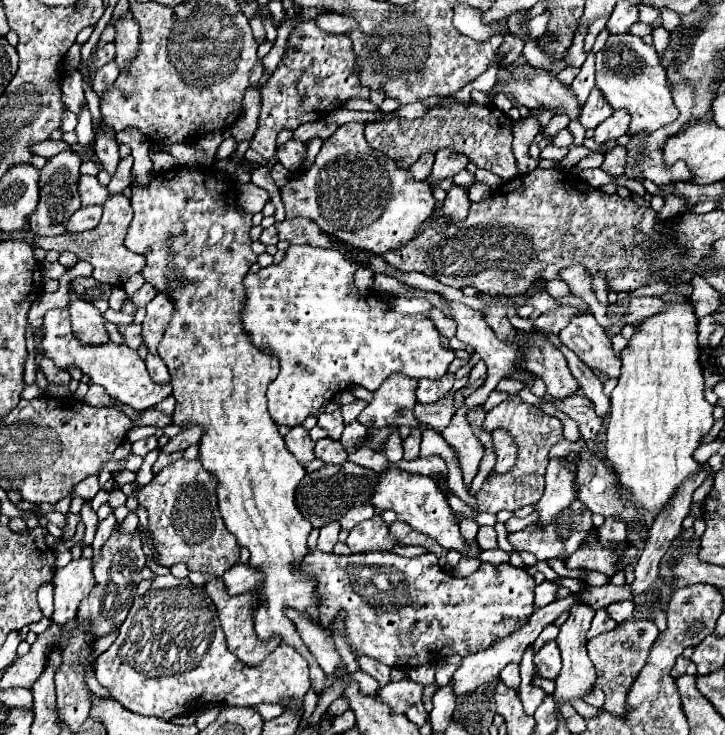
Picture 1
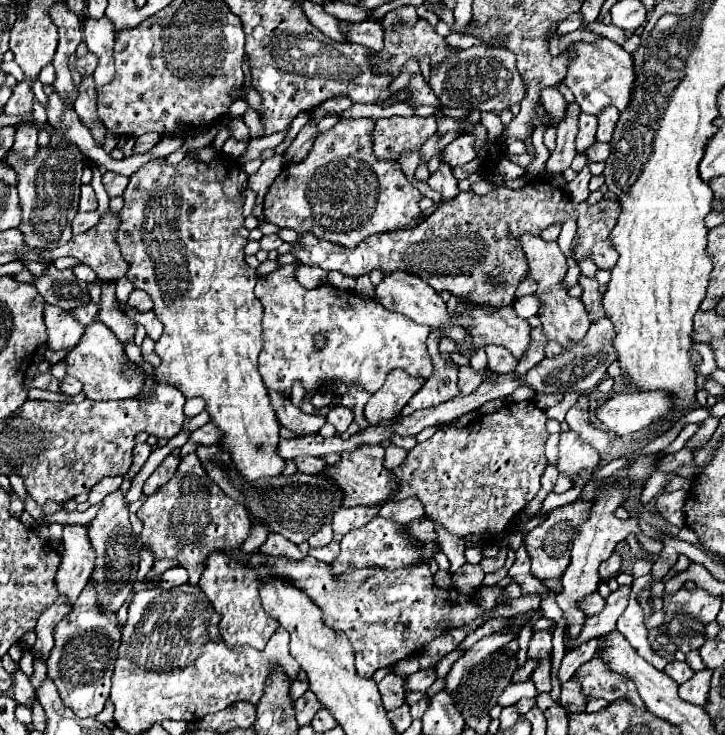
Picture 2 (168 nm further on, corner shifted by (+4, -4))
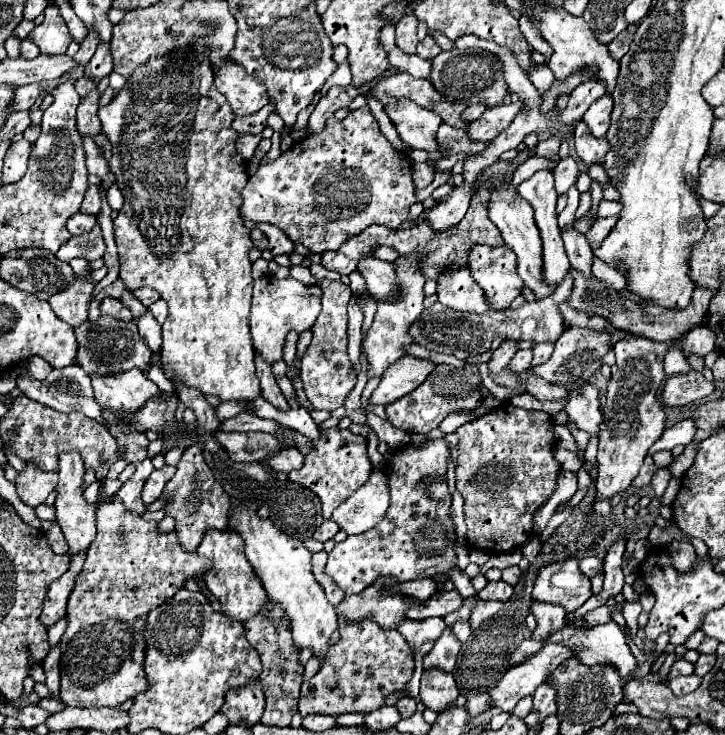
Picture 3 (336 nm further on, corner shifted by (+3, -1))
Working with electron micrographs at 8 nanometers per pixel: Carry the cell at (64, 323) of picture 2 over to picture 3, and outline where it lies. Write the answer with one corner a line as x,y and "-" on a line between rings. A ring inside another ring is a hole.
88,271
86,279
76,277
72,285
52,295
48,303
56,313
56,317
66,321
70,327
80,327
88,317
88,301
90,301
92,289
94,289
94,281
90,279
90,271

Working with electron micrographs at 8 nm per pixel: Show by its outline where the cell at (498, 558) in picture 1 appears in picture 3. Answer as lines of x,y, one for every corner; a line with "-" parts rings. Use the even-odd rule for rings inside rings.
500,579
500,581
490,581
478,595
482,599
502,599
502,601
506,601
506,599
512,597
512,593
514,593
512,585

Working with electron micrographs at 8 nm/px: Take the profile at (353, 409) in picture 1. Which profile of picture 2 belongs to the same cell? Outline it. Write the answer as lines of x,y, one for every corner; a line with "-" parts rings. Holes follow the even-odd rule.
351,384
351,386
347,386
347,392
345,392
343,398
341,398
341,404
347,406
347,408
351,408
351,410
355,412
355,422
361,426
361,430
365,430
365,428
371,426
371,424
365,420
365,416
363,416
363,408
365,408
369,396
371,396
369,392
365,392
363,388

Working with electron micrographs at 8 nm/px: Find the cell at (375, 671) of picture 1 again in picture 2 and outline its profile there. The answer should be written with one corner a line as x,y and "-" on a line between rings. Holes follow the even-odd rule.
389,674
381,684
379,684
381,700
385,704
385,710
395,710
401,704
405,704
405,692
403,692
403,680
401,676

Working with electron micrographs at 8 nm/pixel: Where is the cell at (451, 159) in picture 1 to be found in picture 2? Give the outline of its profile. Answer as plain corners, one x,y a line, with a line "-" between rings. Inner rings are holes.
461,134
457,140
453,140
445,148
445,162
449,162
451,168
467,164
475,158
475,136
473,134

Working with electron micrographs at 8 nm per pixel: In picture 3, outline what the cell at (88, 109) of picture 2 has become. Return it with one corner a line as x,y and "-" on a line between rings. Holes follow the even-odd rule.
100,43
92,61
88,61
88,65
84,67
84,77
90,81
100,81
104,79
108,73
112,71
112,55
110,55
110,45

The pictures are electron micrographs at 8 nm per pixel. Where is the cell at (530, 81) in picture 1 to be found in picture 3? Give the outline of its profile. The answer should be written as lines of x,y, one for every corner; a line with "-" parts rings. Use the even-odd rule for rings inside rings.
454,47
436,55
432,59
430,83
446,101
464,101
464,105
482,103
486,107
496,107
510,95
504,81
504,69
500,69
500,61
496,61
494,53
480,53
480,49
460,51

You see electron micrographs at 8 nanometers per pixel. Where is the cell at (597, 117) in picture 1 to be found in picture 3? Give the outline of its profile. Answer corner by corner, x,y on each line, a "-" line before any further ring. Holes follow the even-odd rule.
584,121
576,123
574,141
576,141
576,153
586,163
586,167
590,167
594,161
604,161
604,155
610,149
606,137
600,137
600,139
594,137
588,125
584,125

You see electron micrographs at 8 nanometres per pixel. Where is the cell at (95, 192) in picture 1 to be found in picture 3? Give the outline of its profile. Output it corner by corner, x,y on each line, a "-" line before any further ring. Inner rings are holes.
90,185
86,189
80,211
82,213
90,213
90,215
98,215
98,211
100,211
100,195
98,195
98,187
96,185

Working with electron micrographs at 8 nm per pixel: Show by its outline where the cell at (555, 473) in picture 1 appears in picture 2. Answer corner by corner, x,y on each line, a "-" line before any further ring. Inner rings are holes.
573,430
561,432
559,464
557,464
559,472
569,472
575,480
579,470
583,470
583,468
593,470
597,464
599,464
599,452
593,446
581,442

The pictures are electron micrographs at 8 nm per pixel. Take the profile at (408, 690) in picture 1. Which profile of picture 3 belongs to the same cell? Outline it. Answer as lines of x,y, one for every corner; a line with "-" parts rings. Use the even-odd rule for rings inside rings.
446,627
444,633
440,635
440,639
434,643
434,647
428,651
428,655
424,655
422,659
422,665
424,669
440,669
444,673
450,673
456,665
456,657
460,653
460,643
458,639
454,637
452,629

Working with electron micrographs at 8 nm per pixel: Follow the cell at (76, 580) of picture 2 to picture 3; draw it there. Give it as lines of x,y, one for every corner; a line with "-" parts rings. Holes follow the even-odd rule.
68,451
60,455
60,467
58,467
58,487
56,487
56,521
62,527
62,533
68,541
68,555
76,555
80,551
86,551
92,543
92,537
96,537
96,507
86,503
82,497
82,475
84,475
84,463
78,451

